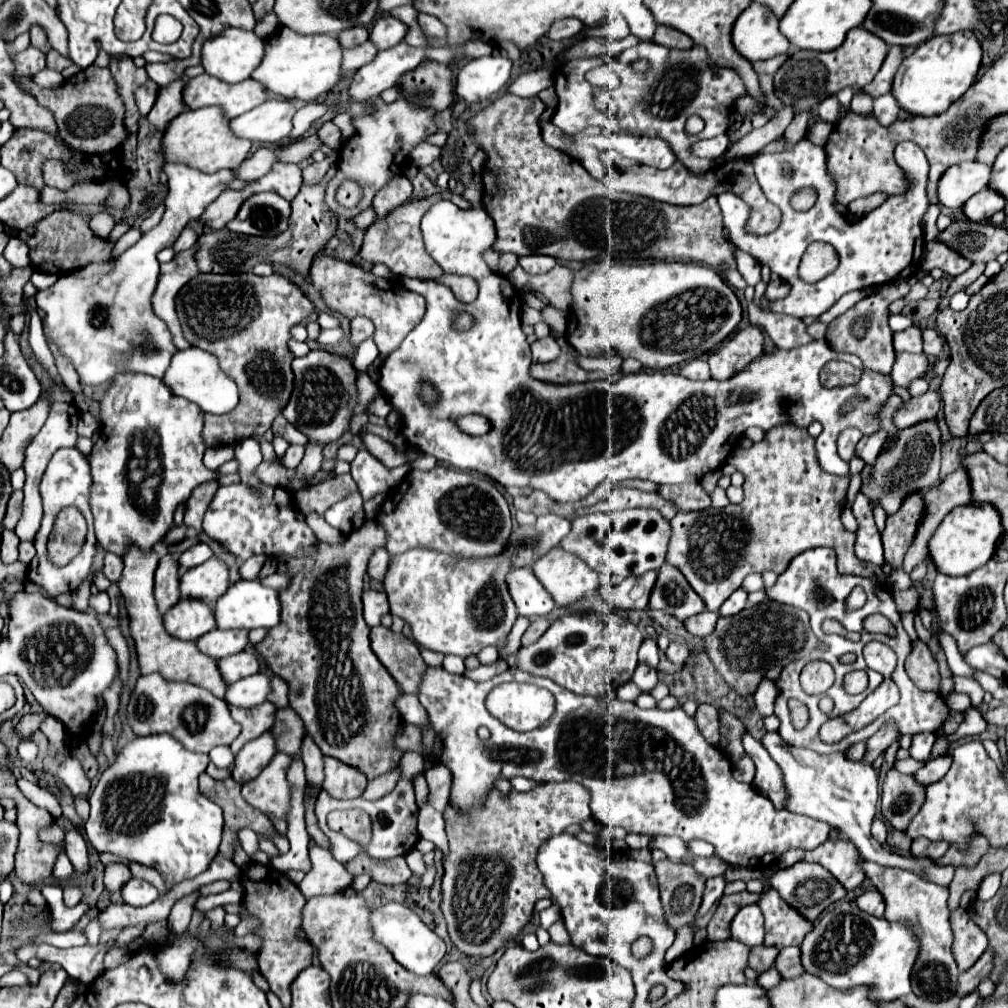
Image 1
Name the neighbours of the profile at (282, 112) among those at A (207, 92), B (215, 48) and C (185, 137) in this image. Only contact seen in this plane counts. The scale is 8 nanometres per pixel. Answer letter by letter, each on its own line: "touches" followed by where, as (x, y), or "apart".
A: touches (251, 108)
B: apart
C: touches (238, 135)

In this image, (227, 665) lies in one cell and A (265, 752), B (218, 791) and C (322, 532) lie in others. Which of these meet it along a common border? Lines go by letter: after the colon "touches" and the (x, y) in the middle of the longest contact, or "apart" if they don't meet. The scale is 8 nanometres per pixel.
A: apart
B: apart
C: apart

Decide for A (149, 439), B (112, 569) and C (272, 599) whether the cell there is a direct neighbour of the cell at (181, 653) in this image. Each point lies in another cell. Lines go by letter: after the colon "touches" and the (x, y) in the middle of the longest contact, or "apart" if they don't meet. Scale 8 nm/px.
A: touches (138, 550)
B: touches (122, 570)
C: apart

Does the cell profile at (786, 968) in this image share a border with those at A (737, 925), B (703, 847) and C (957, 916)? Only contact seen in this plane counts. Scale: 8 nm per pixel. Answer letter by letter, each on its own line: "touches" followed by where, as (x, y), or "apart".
A: apart
B: apart
C: apart

